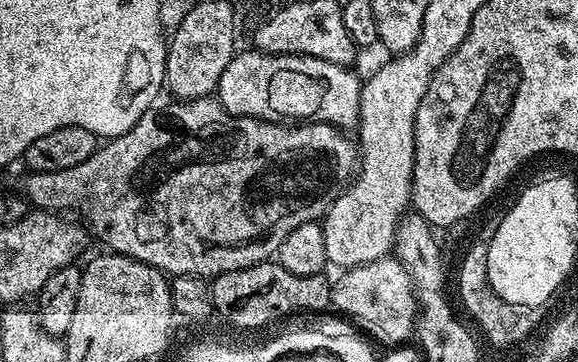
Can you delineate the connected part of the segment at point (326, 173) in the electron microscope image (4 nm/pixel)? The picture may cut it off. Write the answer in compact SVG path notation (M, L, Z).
M212 97L191 98L188 100L170 101L170 106L148 110L130 130L120 134L118 138L108 139L94 154L83 164L75 164L75 168L63 168L59 172L26 173L22 180L20 193L30 207L41 212L69 212L65 210L78 210L80 217L87 223L88 229L93 230L99 237L105 238L110 251L115 254L126 254L140 262L161 271L166 276L190 274L206 280L212 280L219 274L235 272L239 268L254 266L260 262L268 262L277 253L277 249L299 228L299 224L316 222L324 219L325 211L336 198L338 198L349 185L355 167L359 162L359 150L348 138L344 129L332 126L326 122L302 122L300 124L282 124L281 122L264 122L262 118L244 118L227 112L221 103Z

